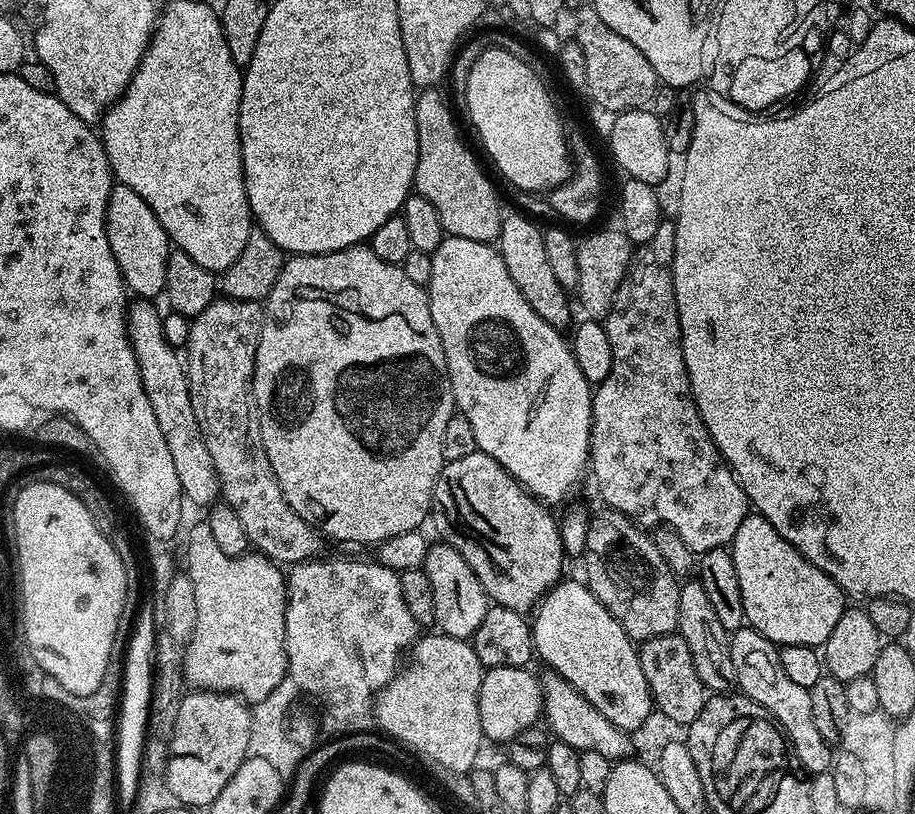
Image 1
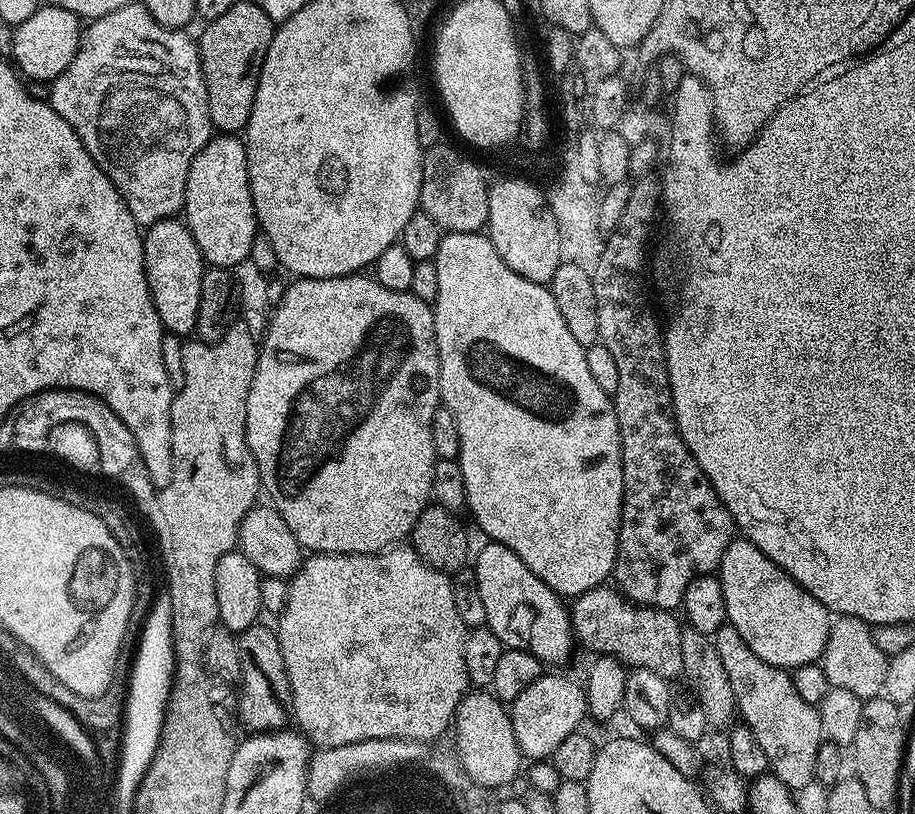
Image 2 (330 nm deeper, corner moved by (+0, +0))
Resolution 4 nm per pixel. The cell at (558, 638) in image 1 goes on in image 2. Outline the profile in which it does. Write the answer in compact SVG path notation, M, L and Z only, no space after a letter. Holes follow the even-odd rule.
M491 542L485 543L485 545L485 548L477 556L475 553L474 569L478 591L486 608L487 628L504 643L505 648L526 650L537 656L545 665L562 663L571 654L572 644L574 645L572 617L565 601L554 590L550 590L550 586L546 586L546 582L542 582L542 578L538 578L538 574L529 570L526 562L522 562L522 558L518 558L518 554L514 554L514 550Z

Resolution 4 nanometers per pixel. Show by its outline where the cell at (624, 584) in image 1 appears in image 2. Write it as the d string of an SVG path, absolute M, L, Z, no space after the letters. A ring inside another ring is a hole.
M601 586L599 588L595 588L594 590L586 590L581 596L575 597L571 601L570 604L570 615L572 617L572 635L575 637L577 641L580 640L582 643L585 644L586 647L592 651L592 654L599 654L601 656L613 656L616 660L619 660L621 664L627 666L629 669L633 668L645 668L646 670L654 670L654 674L658 674L662 677L663 680L667 680L669 682L675 681L675 676L679 677L682 673L683 666L682 666L682 651L681 651L681 629L682 624L679 619L678 621L675 620L673 613L669 611L667 608L646 608L639 604L634 604L632 601L627 600L625 598L624 593L617 590L615 587L612 586Z

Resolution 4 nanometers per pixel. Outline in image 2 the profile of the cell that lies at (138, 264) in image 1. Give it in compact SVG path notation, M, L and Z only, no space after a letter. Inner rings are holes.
M180 218L147 225L143 238L146 282L165 333L179 338L191 337L198 322L198 302L202 302L202 278L206 271L198 242L194 242L188 225Z

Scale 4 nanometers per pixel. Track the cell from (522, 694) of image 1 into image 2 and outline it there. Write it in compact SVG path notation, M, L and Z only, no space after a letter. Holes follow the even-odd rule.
M542 674L510 701L510 715L521 753L529 761L547 760L570 733L583 725L580 723L588 716L588 697L585 689L581 685L579 688L570 677Z

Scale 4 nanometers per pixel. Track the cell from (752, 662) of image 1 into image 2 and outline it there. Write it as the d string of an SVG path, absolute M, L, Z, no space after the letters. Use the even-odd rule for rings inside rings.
M726 622L722 625L714 639L730 687L734 690L739 719L754 734L754 738L758 738L758 746L762 746L762 751L766 753L771 775L777 776L786 787L793 790L806 786L806 782L815 779L815 758L820 745L825 741L817 705L804 701L798 690L794 690L792 677L785 669L770 666L770 662L762 662L762 658L758 658L758 654L746 646L742 634L738 634L732 624Z

